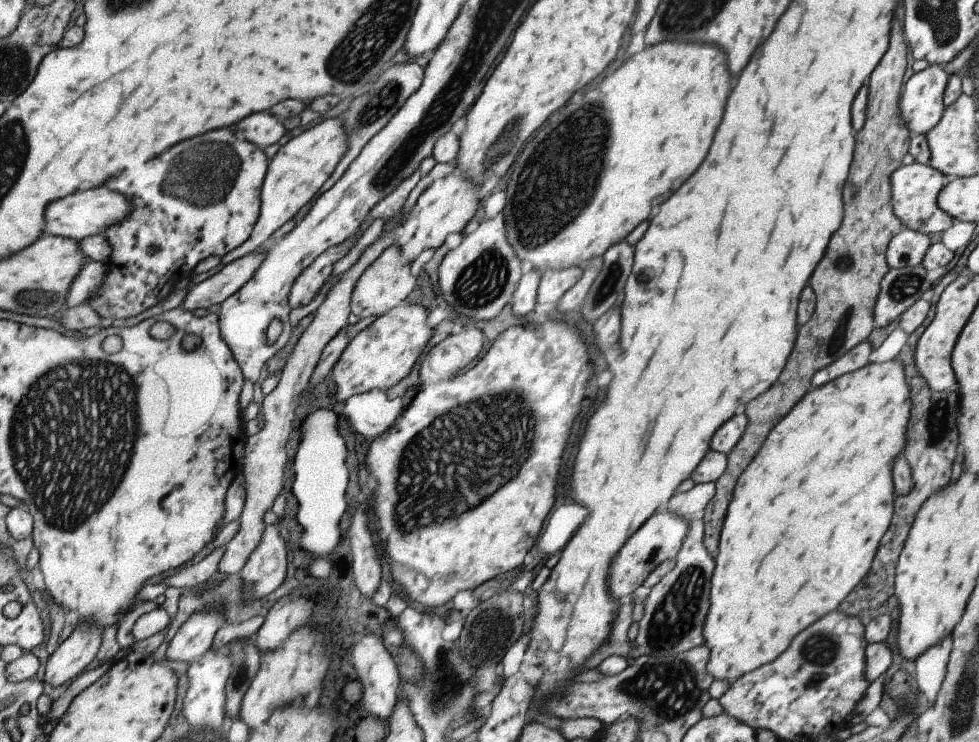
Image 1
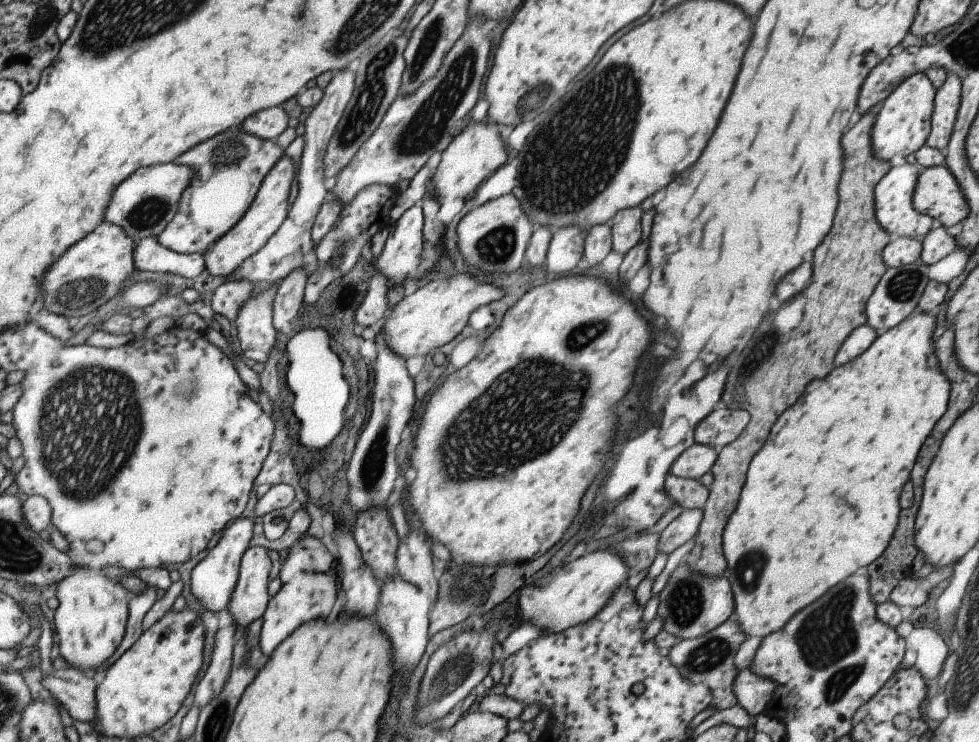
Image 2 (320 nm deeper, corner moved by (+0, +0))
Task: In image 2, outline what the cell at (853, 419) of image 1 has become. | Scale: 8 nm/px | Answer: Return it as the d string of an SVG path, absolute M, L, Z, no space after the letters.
M913 313L894 328L877 336L871 346L851 362L834 367L827 376L811 380L799 399L795 400L792 406L789 406L776 418L763 448L755 452L751 458L737 505L721 534L722 554L727 566L725 577L731 584L733 596L732 617L746 638L755 638L755 636L763 638L767 634L779 632L797 610L801 610L809 602L817 600L823 592L827 592L833 584L841 582L849 574L853 574L857 568L863 568L863 566L866 568L871 562L877 560L881 556L881 552L887 548L891 534L897 526L897 518L899 518L901 510L899 492L901 492L903 484L910 480L909 472L911 472L913 462L917 458L917 452L919 452L923 440L927 438L927 434L931 432L933 424L941 418L941 414L945 413L945 404L949 398L947 396L949 382L941 374L933 352L932 344L934 341L931 340L933 330L935 330L935 317L932 314Z

